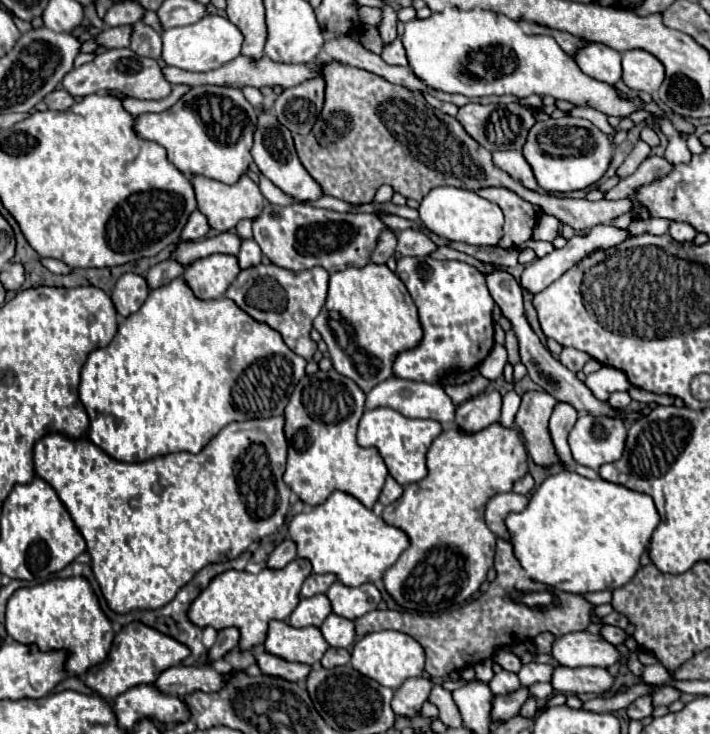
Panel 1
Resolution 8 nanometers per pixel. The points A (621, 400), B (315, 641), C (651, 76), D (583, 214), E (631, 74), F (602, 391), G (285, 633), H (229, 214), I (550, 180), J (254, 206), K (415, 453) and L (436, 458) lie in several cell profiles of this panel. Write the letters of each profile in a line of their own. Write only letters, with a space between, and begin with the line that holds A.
A
B G
C E
D
F
H J
I
K
L

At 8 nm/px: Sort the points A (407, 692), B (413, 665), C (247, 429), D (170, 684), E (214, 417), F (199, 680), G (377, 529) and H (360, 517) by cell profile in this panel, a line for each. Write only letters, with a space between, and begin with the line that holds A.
A
B
C
D F
E
G H

